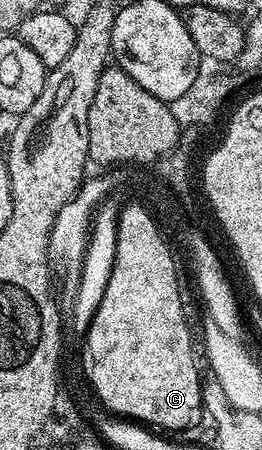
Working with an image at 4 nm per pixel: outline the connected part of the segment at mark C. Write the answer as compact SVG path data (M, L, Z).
M123 209L120 216L122 219L118 222L118 232L116 231L114 238L114 267L111 268L106 290L88 331L94 349L94 359L90 361L88 369L90 382L98 393L97 401L108 404L115 415L125 416L163 431L186 430L204 414L204 382L202 378L198 379L199 363L192 352L191 327L186 326L187 311L181 304L176 259L170 255L172 246L169 241L158 242L158 234L154 234L154 226L150 226L150 218L146 218L142 210Z

